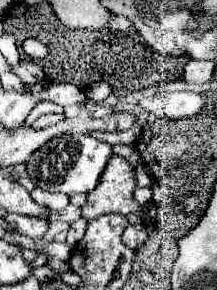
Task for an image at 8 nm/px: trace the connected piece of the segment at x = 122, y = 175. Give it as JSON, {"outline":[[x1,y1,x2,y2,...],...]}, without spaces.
{"outline":[[112,155,100,177,100,183,88,195,88,201,82,207,82,217,86,221,92,221,108,213,140,213,140,205,134,199,134,189,134,169,126,159]]}

